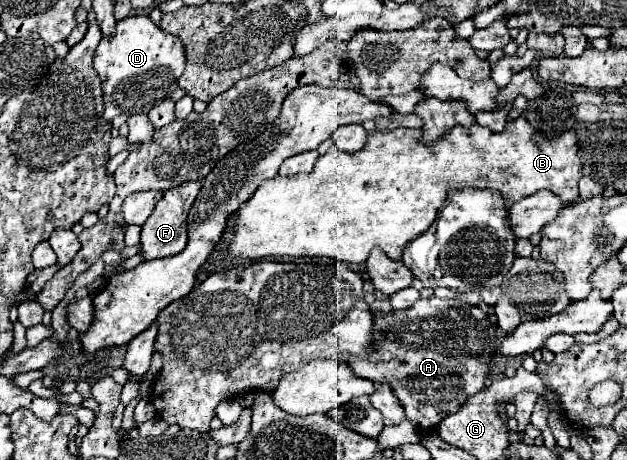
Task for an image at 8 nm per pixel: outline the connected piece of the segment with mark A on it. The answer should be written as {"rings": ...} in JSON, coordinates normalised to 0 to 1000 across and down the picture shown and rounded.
{"rings":[[[689,643],[683,650],[667,650],[654,672],[625,676],[612,689],[600,685],[596,715],[600,741],[603,715],[612,724],[612,737],[606,737],[600,780],[590,780],[590,793],[574,793],[574,780],[558,780],[558,798],[574,820],[619,833],[638,867],[648,907],[673,937],[689,937],[695,920],[705,915],[705,902],[724,898],[737,867],[762,854],[775,837],[781,763],[788,763],[794,728],[791,711],[778,698],[778,685],[766,667],[750,667],[748,659],[734,650],[700,650]]]}

